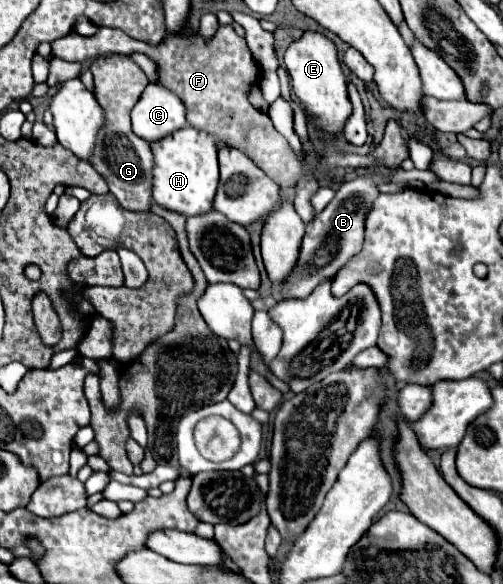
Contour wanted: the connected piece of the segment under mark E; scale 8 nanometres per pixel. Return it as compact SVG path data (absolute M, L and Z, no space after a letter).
M306 30L302 34L302 38L294 40L288 46L288 50L284 54L284 64L290 74L290 84L292 84L296 98L302 104L306 104L306 110L312 114L316 126L322 128L330 136L340 134L346 118L352 114L352 104L348 100L346 78L342 74L336 44L320 32Z

